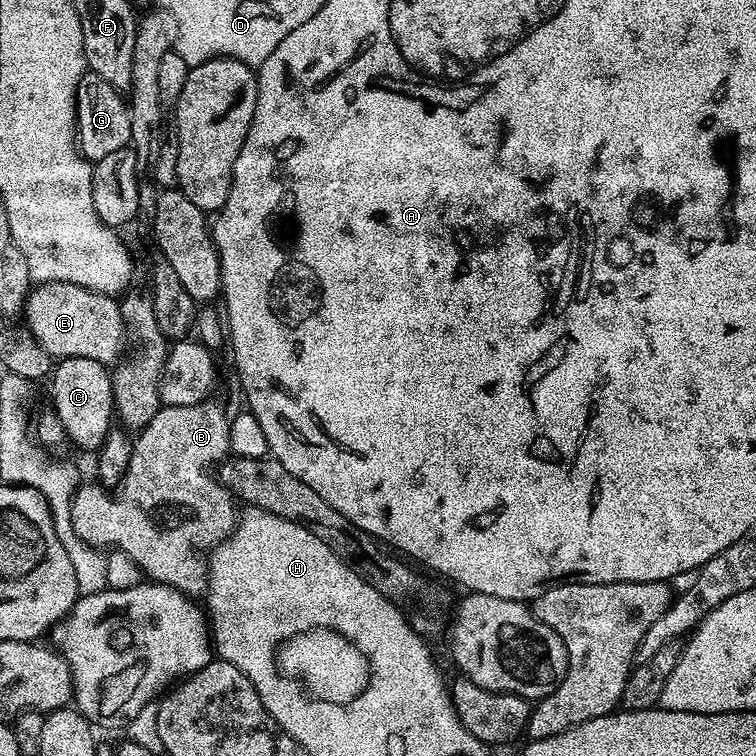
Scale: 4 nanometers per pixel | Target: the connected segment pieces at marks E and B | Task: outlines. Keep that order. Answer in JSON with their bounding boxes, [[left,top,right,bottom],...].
[[22,282,126,366],[72,398,238,598]]

